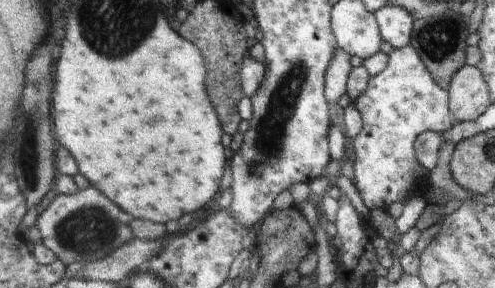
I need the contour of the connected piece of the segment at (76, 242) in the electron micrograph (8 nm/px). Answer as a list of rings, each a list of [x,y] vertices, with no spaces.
[[[89,187],[76,194],[57,195],[51,205],[39,214],[36,225],[40,228],[46,247],[70,266],[78,261],[101,261],[130,244],[137,238],[131,221],[133,215],[125,213],[103,191]]]

